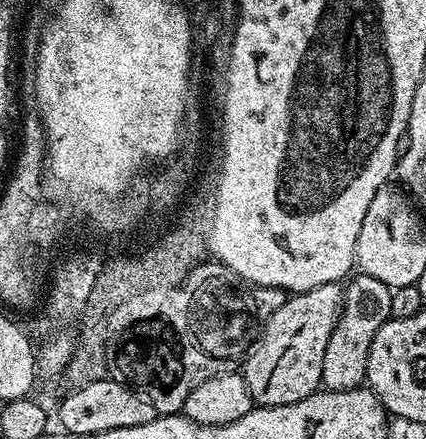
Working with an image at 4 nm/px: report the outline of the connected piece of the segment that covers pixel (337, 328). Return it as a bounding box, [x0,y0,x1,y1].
[322,273,391,391]

